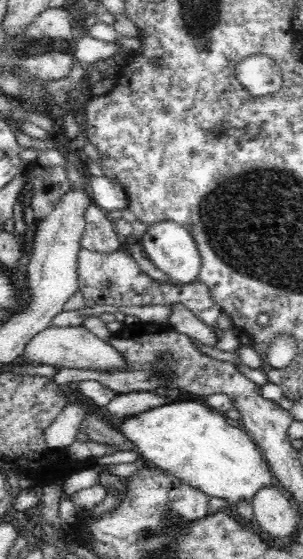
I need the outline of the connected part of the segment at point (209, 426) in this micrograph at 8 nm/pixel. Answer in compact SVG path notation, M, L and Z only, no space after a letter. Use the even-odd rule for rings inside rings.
M179 400L150 408L144 413L123 419L119 430L136 446L136 452L146 464L167 471L209 498L224 499L227 503L225 509L231 514L238 509L239 502L251 503L256 493L263 488L281 487L276 476L272 475L266 460L263 459L261 451L242 426L235 427L228 424L225 413L212 411L200 400Z

